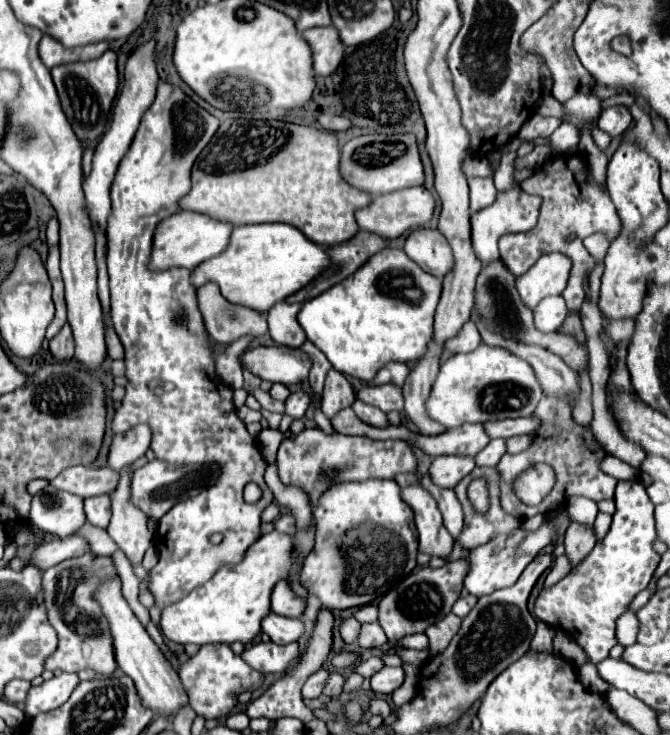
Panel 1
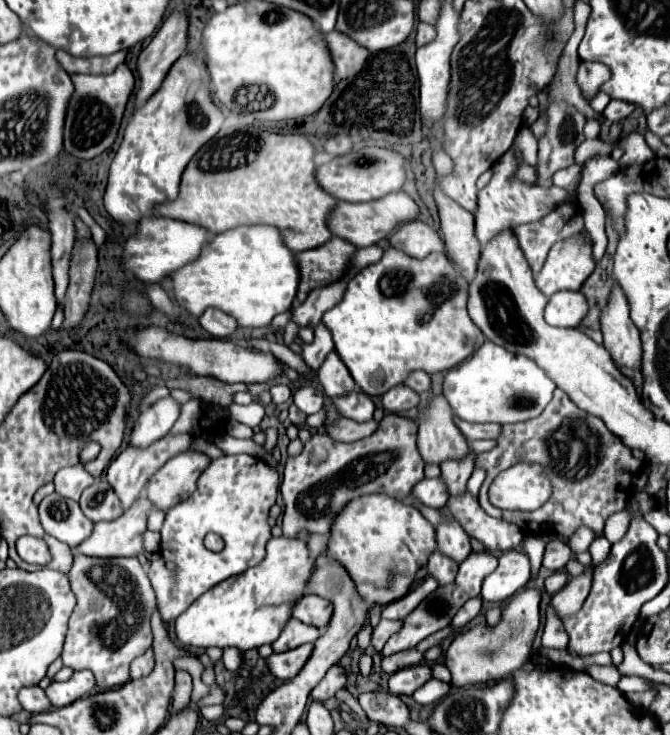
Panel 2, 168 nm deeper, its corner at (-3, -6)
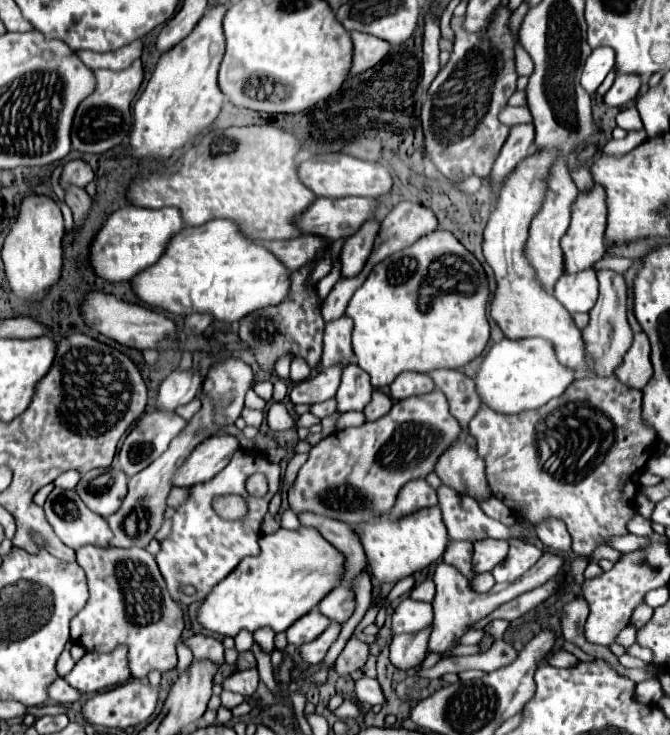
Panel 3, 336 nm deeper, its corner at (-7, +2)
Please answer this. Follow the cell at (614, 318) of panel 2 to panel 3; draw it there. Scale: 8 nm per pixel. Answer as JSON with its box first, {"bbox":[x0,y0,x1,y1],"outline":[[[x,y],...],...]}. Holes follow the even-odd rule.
{"bbox":[615,334,653,388],"outline":[[[635,334],[633,344],[623,356],[621,366],[615,370],[615,376],[623,382],[627,382],[631,388],[643,388],[653,374],[651,362],[649,362],[649,338],[647,334]]]}

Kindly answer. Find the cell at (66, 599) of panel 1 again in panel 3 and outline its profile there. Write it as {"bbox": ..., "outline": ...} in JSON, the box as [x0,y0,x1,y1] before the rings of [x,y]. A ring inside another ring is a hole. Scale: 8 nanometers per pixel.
{"bbox":[71,546,185,678],"outline":[[[81,546],[77,550],[77,564],[85,570],[89,584],[89,600],[85,608],[71,620],[71,642],[85,648],[85,652],[109,654],[117,646],[127,646],[127,662],[133,678],[145,678],[149,670],[167,672],[177,664],[175,642],[181,638],[185,618],[181,606],[171,600],[167,594],[163,576],[155,564],[155,558],[147,550],[135,548],[99,548],[99,546]]]}

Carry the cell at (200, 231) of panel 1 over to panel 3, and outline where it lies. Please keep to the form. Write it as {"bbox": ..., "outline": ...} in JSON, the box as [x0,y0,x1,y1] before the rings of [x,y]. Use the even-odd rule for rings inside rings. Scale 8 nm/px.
{"bbox":[91,206,187,282],"outline":[[[123,206],[107,218],[107,222],[103,224],[103,228],[97,232],[93,240],[91,246],[93,270],[97,276],[111,282],[133,280],[141,270],[153,266],[163,256],[171,238],[183,232],[185,228],[187,224],[183,222],[181,212],[175,208],[149,210],[137,206]]]}

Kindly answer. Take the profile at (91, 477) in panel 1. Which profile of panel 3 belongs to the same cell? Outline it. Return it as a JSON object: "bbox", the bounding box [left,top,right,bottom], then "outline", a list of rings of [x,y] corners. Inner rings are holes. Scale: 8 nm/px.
{"bbox":[55,470,81,488],"outline":[[[69,470],[69,472],[63,472],[63,474],[55,480],[55,486],[61,486],[61,488],[75,488],[79,480],[81,480],[81,474],[79,474],[77,470]]]}

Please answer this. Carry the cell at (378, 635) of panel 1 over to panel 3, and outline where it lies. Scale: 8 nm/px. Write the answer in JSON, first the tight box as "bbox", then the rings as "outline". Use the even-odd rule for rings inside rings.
{"bbox":[391,600,433,634],"outline":[[[401,600],[401,604],[395,608],[391,616],[391,632],[403,634],[403,632],[419,632],[425,626],[429,626],[433,620],[433,608],[427,602],[415,602],[415,600]]]}

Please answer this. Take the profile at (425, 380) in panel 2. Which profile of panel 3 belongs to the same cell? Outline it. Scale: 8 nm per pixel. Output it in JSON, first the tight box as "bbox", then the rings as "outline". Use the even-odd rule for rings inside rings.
{"bbox":[429,368,481,430],"outline":[[[445,368],[433,370],[433,372],[429,372],[429,376],[433,378],[435,386],[447,396],[451,414],[457,418],[461,428],[467,430],[471,418],[481,408],[481,402],[477,400],[475,384],[471,382],[471,378],[463,376],[457,370],[445,370]]]}

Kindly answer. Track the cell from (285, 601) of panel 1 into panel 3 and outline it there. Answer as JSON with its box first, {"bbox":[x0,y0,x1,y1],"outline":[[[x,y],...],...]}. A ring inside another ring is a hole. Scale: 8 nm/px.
{"bbox":[317,584,355,624],"outline":[[[339,584],[317,604],[317,610],[329,620],[343,624],[355,610],[355,596],[351,590],[347,590],[347,586]]]}

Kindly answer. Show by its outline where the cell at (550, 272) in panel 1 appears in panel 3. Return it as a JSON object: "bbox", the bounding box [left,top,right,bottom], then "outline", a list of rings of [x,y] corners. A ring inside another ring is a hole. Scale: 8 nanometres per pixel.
{"bbox":[561,186,607,274],"outline":[[[593,186],[587,194],[579,194],[571,212],[571,224],[565,236],[561,238],[561,250],[563,250],[563,272],[575,274],[593,268],[595,262],[605,258],[605,222],[607,222],[607,206],[603,202],[603,190],[599,186]]]}

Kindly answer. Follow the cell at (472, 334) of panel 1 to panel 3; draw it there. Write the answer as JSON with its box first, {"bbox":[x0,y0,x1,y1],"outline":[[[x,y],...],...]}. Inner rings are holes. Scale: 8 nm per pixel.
{"bbox":[345,230,489,388],"outline":[[[435,230],[419,238],[413,246],[375,264],[345,308],[345,316],[353,320],[353,352],[357,366],[371,376],[373,388],[389,386],[401,372],[431,372],[435,368],[465,366],[483,352],[489,340],[489,322],[485,314],[487,298],[489,284],[483,266],[451,232]]]}

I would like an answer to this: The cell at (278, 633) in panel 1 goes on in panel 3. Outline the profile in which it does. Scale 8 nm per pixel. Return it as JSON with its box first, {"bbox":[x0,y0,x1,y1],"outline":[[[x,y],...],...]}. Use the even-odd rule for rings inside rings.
{"bbox":[285,608,331,646],"outline":[[[313,608],[303,618],[299,618],[299,622],[295,622],[293,626],[287,628],[287,632],[285,632],[287,642],[293,646],[301,646],[303,642],[311,642],[311,638],[317,638],[329,624],[331,624],[331,620],[325,618],[323,614],[319,614],[317,608]]]}

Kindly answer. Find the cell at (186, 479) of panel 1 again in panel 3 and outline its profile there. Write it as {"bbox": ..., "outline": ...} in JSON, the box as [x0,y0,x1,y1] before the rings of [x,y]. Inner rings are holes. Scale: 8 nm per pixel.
{"bbox":[173,436,239,488],"outline":[[[211,436],[205,438],[191,456],[177,468],[173,476],[173,486],[179,488],[191,488],[199,482],[211,480],[227,462],[231,460],[231,454],[239,448],[237,438],[233,436]]]}

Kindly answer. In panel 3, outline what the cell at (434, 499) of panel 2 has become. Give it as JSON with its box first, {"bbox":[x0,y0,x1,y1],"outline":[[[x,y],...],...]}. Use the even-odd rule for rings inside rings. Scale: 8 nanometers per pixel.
{"bbox":[391,478,437,518],"outline":[[[425,478],[411,480],[401,488],[397,502],[391,510],[391,516],[399,518],[399,514],[409,514],[429,506],[437,506],[437,492],[431,488],[431,484]]]}

